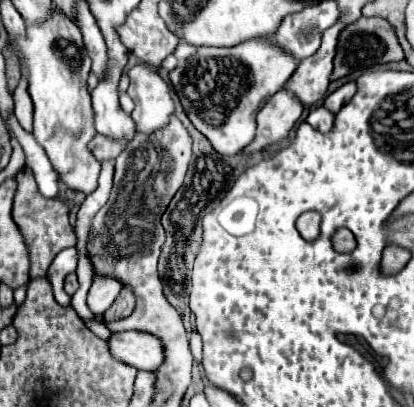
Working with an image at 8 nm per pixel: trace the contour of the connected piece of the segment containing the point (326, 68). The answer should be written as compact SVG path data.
M338 21L326 33L322 35L320 49L310 55L308 59L302 59L294 75L290 77L290 85L286 83L286 89L290 89L306 107L320 101L330 85L330 73L334 69L334 51L338 45L338 33L348 23Z

